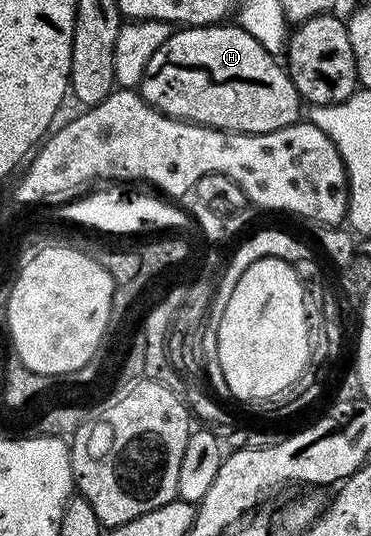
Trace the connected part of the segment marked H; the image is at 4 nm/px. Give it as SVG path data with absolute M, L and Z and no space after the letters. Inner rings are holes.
M237 23L182 26L157 47L138 92L161 113L227 132L268 134L298 124L303 100L282 62Z

